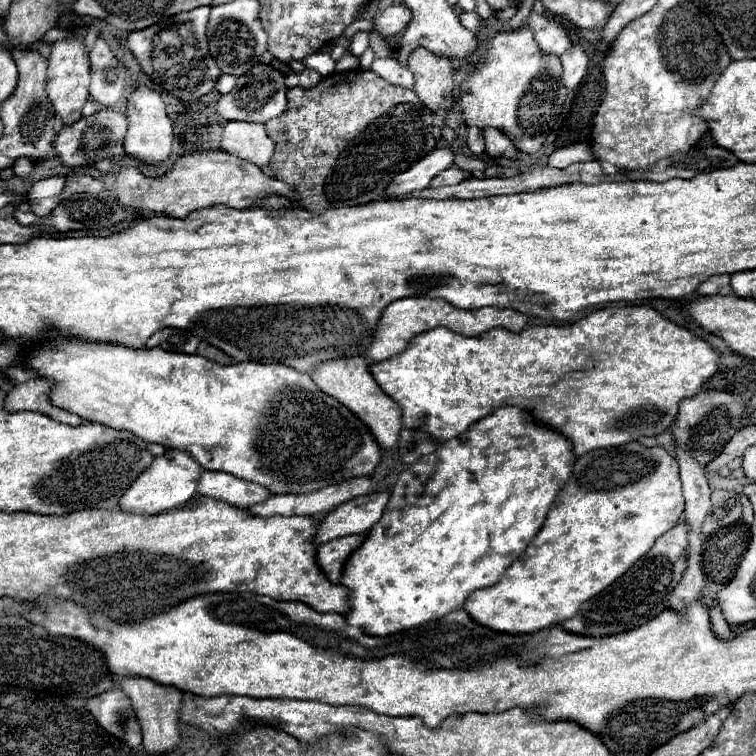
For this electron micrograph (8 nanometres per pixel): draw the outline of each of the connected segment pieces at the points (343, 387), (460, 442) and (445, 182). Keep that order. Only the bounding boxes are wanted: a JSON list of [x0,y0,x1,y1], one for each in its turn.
[[312,358,402,452],[340,408,574,636],[430,166,470,188]]

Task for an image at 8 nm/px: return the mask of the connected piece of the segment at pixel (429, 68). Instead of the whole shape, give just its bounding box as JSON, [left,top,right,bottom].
[408,48,454,116]

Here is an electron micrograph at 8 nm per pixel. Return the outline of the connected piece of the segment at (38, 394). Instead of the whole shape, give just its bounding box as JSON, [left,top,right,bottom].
[4,378,82,426]

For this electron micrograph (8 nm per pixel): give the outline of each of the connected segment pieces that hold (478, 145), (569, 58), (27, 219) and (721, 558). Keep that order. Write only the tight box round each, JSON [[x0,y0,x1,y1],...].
[[466,126,484,156],[562,46,589,90],[14,202,36,226],[702,522,748,602]]

